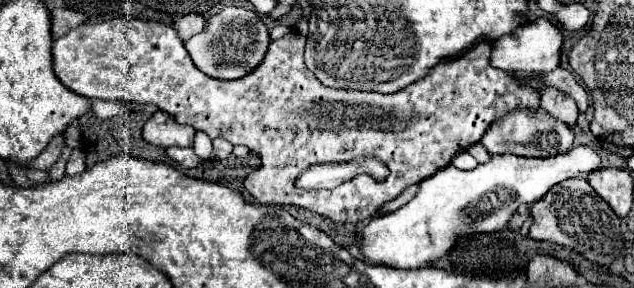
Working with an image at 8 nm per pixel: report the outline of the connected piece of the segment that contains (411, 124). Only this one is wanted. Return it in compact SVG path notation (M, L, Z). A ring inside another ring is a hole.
M116 17L116 19L110 19L110 21L96 23L96 25L80 25L80 27L72 29L68 35L64 35L64 37L60 37L60 39L54 41L54 45L52 45L52 55L54 55L54 71L56 71L58 79L60 79L64 85L68 85L74 93L80 93L80 95L90 97L90 99L104 99L104 101L152 103L152 105L156 105L158 109L162 109L162 111L174 115L176 121L180 121L180 123L184 123L184 125L192 125L196 131L204 131L210 139L222 137L222 139L230 141L232 145L246 145L246 147L250 147L252 151L256 151L256 153L260 155L260 159L262 159L262 165L246 177L244 187L246 187L246 191L248 191L258 203L264 203L264 205L296 205L296 207L304 207L304 209L310 209L310 211L314 211L314 213L318 213L318 215L324 215L324 217L328 217L328 219L332 219L332 221L336 221L336 223L358 223L358 221L362 221L364 217L372 217L372 215L378 211L378 207L380 207L382 203L390 201L392 197L398 197L406 187L410 187L410 185L414 185L414 183L418 183L418 181L422 181L422 179L428 179L428 177L434 175L438 169L450 165L450 161L452 161L452 157L454 157L456 153L466 151L468 147L472 147L474 143L478 143L478 141L484 137L484 133L492 127L494 121L504 119L508 113L512 113L512 111L516 111L516 109L532 109L532 111L540 109L540 95L542 95L540 91L542 91L544 87L554 87L554 89L562 91L562 93L568 93L568 95L576 101L580 113L586 113L586 109L588 109L588 93L584 91L584 87L574 79L574 75L572 75L568 69L558 67L558 69L552 71L552 73L538 73L538 75L532 75L532 79L530 79L528 83L522 83L522 85L520 85L520 83L516 81L514 73L510 73L510 71L500 71L500 69L492 67L492 63L490 63L492 43L490 43L490 41L480 41L480 43L476 43L476 47L470 47L470 49L464 51L462 55L452 57L452 59L444 59L442 63L438 63L436 67L432 67L432 69L428 71L428 75L422 77L420 81L416 81L416 83L412 83L412 85L408 85L408 87L404 87L404 89L400 89L400 91L396 91L396 93L388 93L388 95L382 95L382 93L364 93L364 91L354 91L354 89L344 91L344 89L330 89L330 87L324 87L324 85L314 77L314 73L304 65L304 37L298 35L298 33L288 33L286 37L272 41L272 47L268 49L268 55L264 57L264 63L262 63L256 71L252 71L252 75L246 75L244 79L236 79L236 81L220 81L220 79L216 81L216 79L208 77L208 75L204 75L202 71L198 71L196 65L192 63L188 51L184 49L182 41L178 39L176 31L174 31L170 25L162 23L162 21L142 21L142 19L132 19L132 17ZM362 155L370 155L370 157L374 157L374 159L380 159L380 161L390 169L390 177L388 177L386 181L381 181L380 183L380 181L377 181L374 177L370 177L370 175L356 175L354 179L350 179L350 181L346 181L346 183L342 183L342 185L338 185L338 187L334 187L334 189L310 189L310 191L308 191L308 189L298 189L298 187L296 187L296 177L298 177L302 171L306 171L308 167L316 165L316 163L326 163L326 161L352 161L352 159L362 157Z

